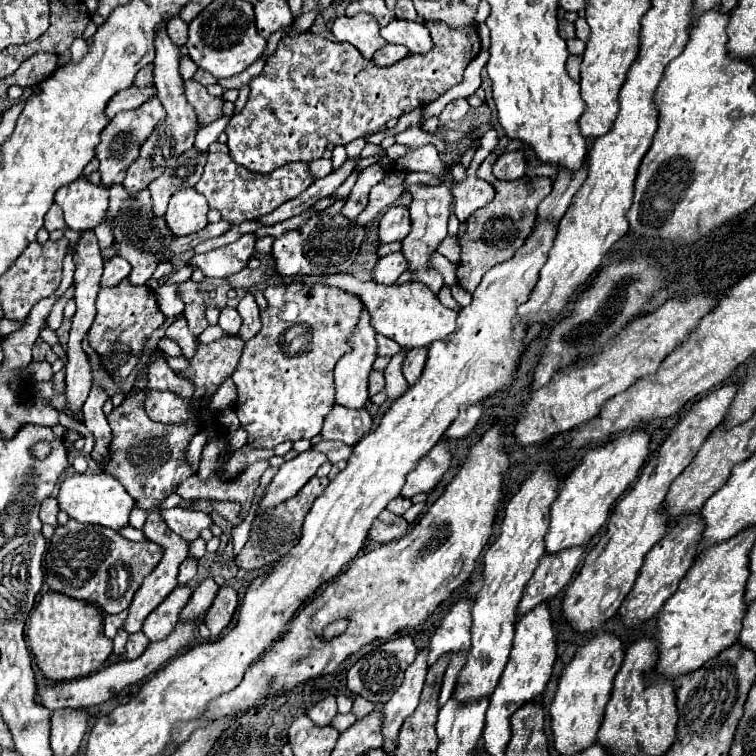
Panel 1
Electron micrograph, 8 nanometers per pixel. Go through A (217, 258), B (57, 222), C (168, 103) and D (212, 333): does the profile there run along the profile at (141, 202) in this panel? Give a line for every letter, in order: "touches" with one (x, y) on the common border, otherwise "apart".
A: apart
B: apart
C: touches (129, 191)
D: apart

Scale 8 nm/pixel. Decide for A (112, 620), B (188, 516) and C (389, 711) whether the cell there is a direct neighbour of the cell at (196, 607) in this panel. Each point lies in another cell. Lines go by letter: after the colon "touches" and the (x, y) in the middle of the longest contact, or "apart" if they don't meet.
A: apart
B: apart
C: apart

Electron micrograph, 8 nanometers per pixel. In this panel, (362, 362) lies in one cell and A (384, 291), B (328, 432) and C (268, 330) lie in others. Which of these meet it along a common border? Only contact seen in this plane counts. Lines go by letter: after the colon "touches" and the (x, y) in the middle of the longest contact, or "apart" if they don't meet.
A: touches (369, 320)
B: touches (349, 407)
C: touches (343, 355)

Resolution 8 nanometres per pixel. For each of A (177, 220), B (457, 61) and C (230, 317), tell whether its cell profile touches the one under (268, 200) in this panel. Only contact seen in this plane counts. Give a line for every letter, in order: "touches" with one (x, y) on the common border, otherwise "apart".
A: touches (202, 195)
B: touches (258, 172)
C: apart

